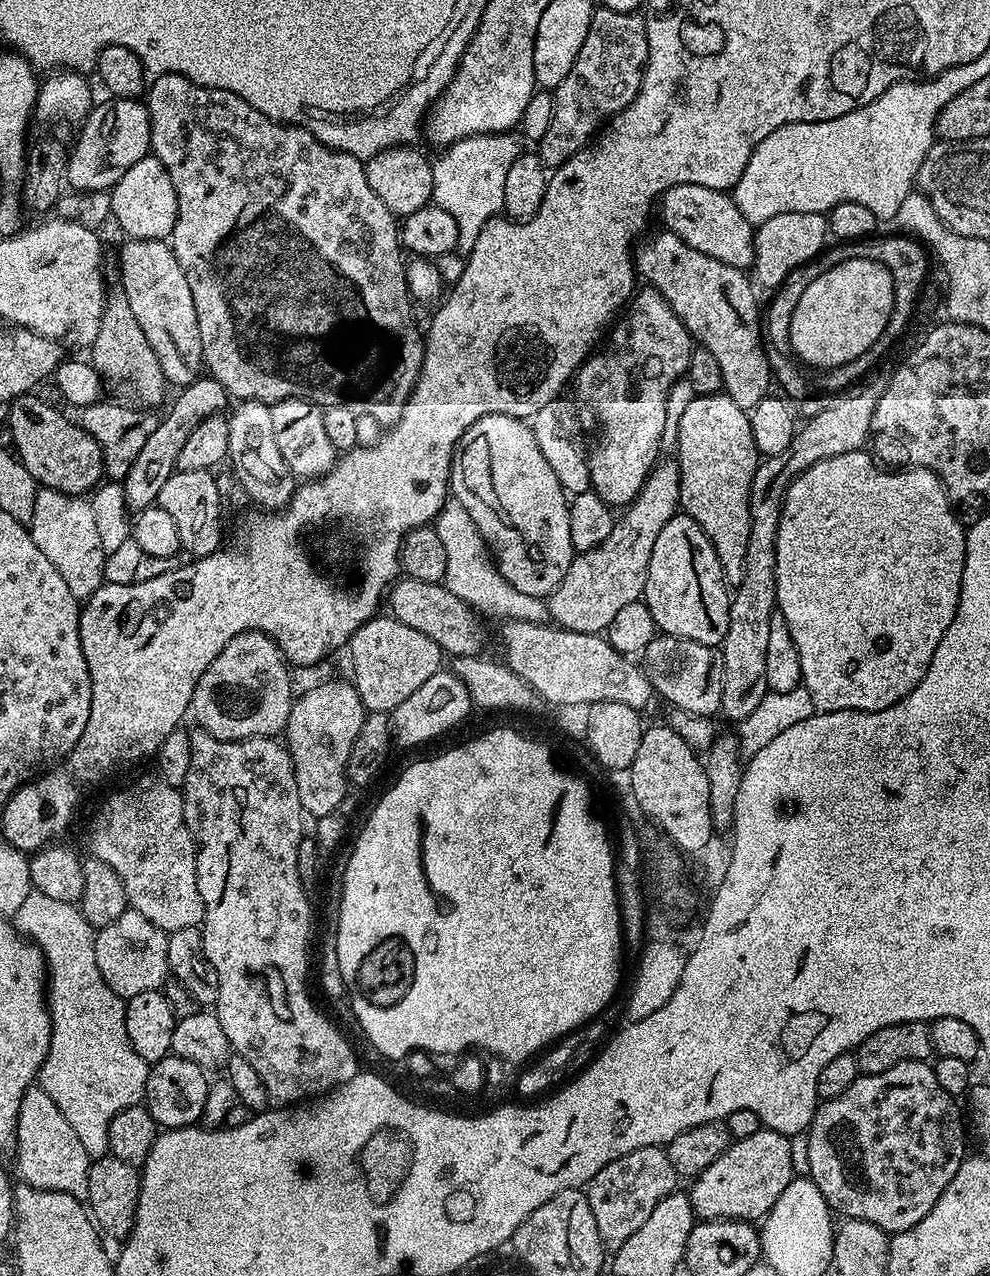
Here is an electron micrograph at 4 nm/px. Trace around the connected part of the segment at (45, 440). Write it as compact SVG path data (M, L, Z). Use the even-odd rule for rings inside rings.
M36 394L17 396L11 401L11 408L8 428L12 431L13 442L16 443L15 451L37 485L53 488L66 495L83 497L101 483L105 475L103 450L75 419L67 420L60 416L58 409L39 400Z

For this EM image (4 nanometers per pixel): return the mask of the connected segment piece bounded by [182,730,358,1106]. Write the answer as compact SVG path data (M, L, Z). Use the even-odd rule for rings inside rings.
M193 731L190 735L190 768L186 770L182 795L186 826L196 844L198 894L204 903L202 925L204 953L210 966L214 966L214 974L218 974L218 998L214 1011L218 1022L222 1022L222 1031L226 1033L229 1049L235 1055L246 1058L250 1066L254 1066L254 1071L262 1078L262 1082L266 1082L266 1094L273 1105L295 1106L341 1088L357 1074L356 1052L352 1049L351 1042L316 1009L316 1004L308 993L308 939L312 936L312 908L308 905L309 893L304 890L302 879L298 874L298 846L305 835L305 817L298 802L292 760L288 757L287 747L279 739L270 736L251 736L245 740L219 740L206 731Z

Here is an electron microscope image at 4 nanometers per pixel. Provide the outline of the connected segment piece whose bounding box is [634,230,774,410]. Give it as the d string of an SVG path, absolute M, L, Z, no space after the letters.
M661 230L657 236L650 236L643 241L644 249L641 252L639 249L634 256L643 283L660 292L674 314L680 316L693 341L714 354L722 369L727 396L742 409L758 407L762 398L769 395L771 388L768 387L773 387L774 379L768 367L766 344L760 341L762 308L756 305L757 289L753 281L749 277L748 281L741 269L726 266L726 262L718 262L718 258L694 250L694 246L686 246L682 238L670 231Z

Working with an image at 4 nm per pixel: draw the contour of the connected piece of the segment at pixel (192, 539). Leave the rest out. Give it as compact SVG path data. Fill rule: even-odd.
M177 470L166 478L162 490L158 490L155 507L166 510L174 518L181 549L188 551L192 558L219 552L225 543L224 524L220 521L220 484L212 475L209 470Z

